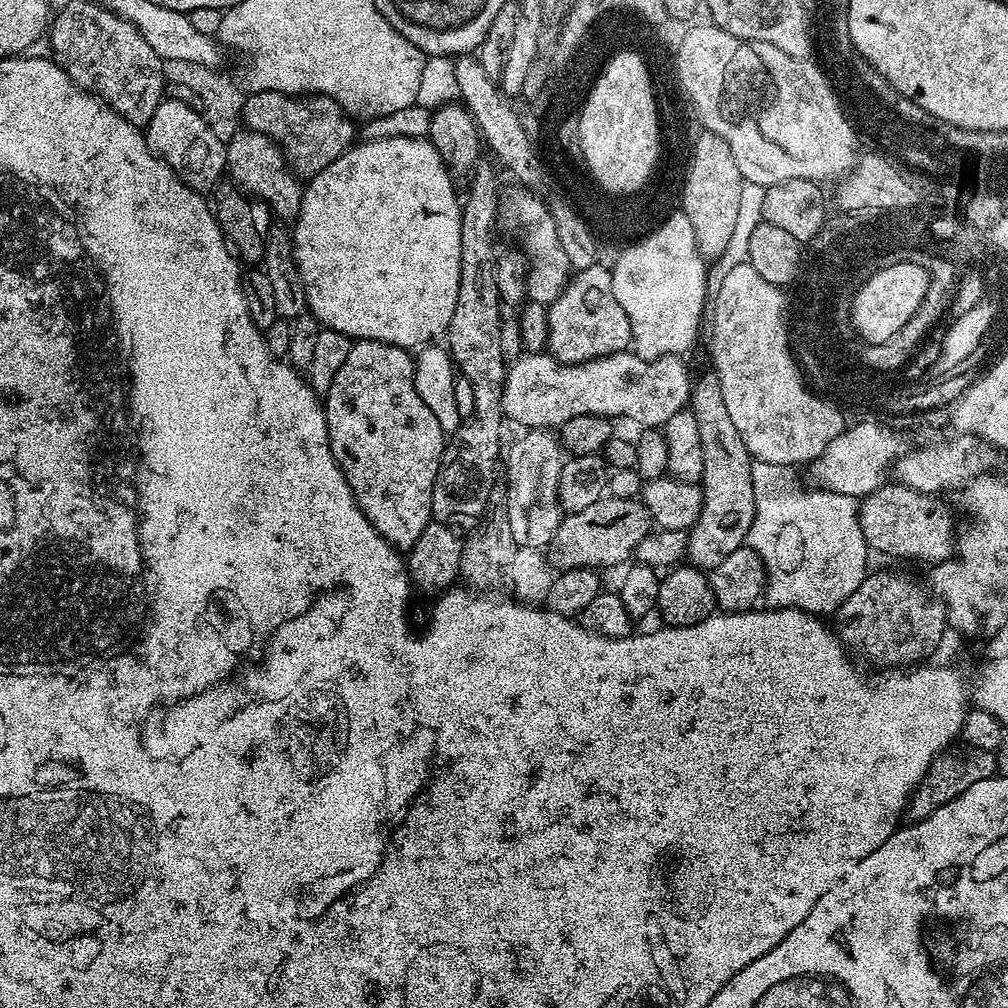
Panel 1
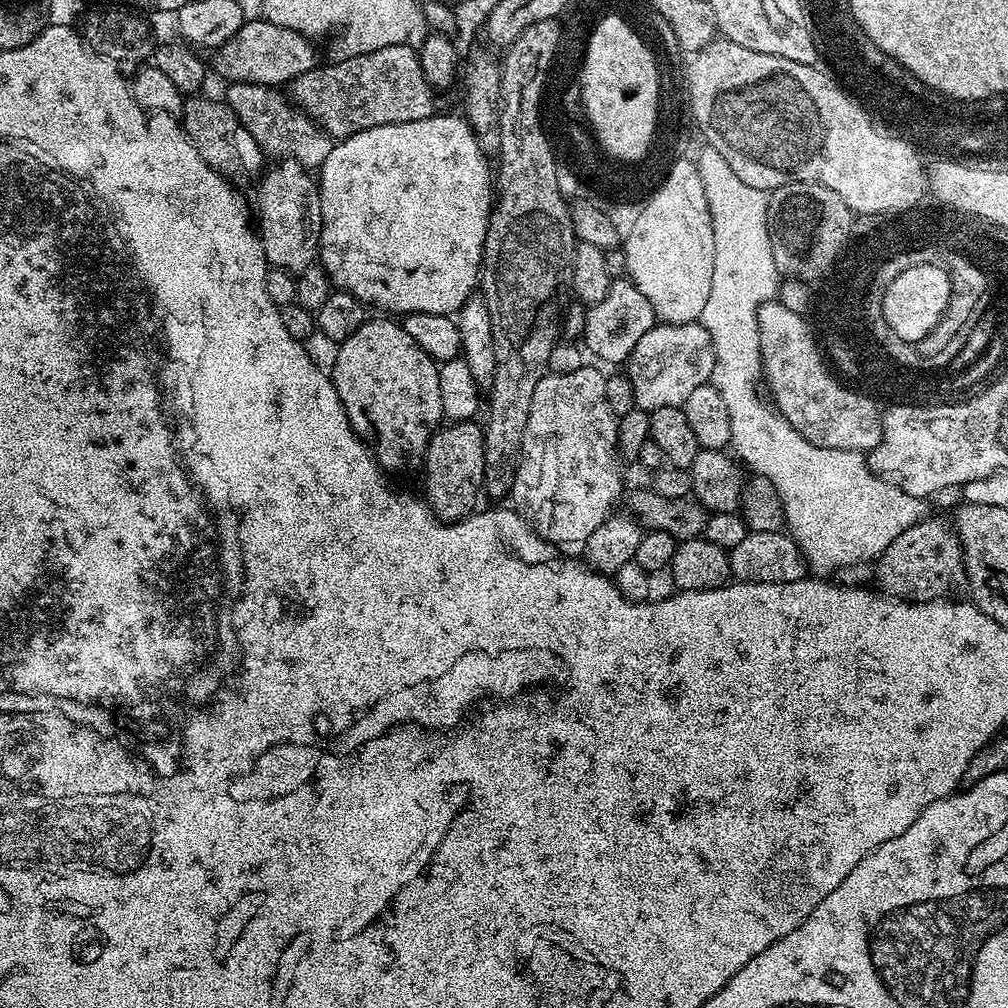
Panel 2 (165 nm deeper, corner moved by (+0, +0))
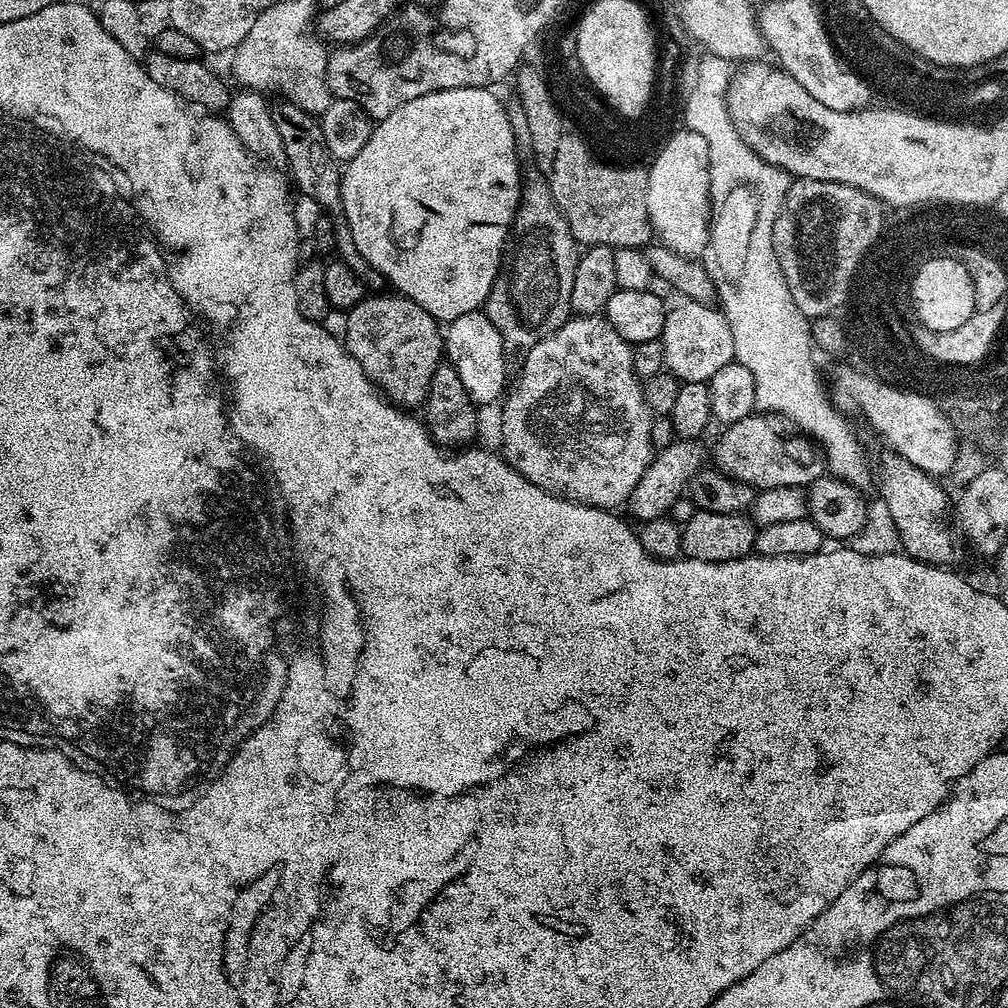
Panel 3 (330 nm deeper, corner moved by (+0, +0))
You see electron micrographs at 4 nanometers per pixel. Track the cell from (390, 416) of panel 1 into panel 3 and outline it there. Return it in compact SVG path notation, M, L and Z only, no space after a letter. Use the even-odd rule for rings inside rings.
M399 294L384 295L365 295L363 300L347 309L348 321L344 324L342 343L393 405L416 410L428 397L434 370L442 363L442 328L430 313L418 306L418 302Z

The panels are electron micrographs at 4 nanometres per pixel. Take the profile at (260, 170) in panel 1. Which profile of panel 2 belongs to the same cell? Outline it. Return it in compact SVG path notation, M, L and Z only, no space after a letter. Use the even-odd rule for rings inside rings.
M238 81L227 85L226 103L240 119L240 124L254 136L264 154L272 158L287 158L298 162L302 167L309 170L318 170L330 158L330 150L333 146L333 139L320 128L320 125L307 116L302 109L297 108L287 95L282 94L279 87L268 87L266 85L251 84L248 81Z

